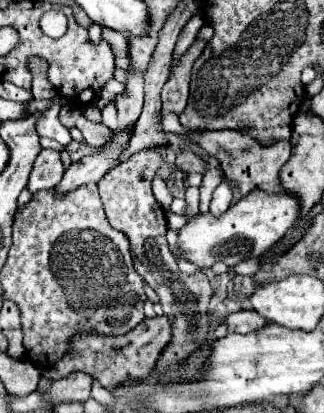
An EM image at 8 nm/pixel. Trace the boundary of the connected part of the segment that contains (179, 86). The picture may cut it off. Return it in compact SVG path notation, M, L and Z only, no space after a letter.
M197 38L189 50L177 60L177 66L171 70L169 80L165 82L161 90L161 100L163 100L163 114L165 112L175 112L179 114L189 98L189 82L191 82L191 68L193 62L197 60L199 52L203 52L203 46L207 46L207 40Z

